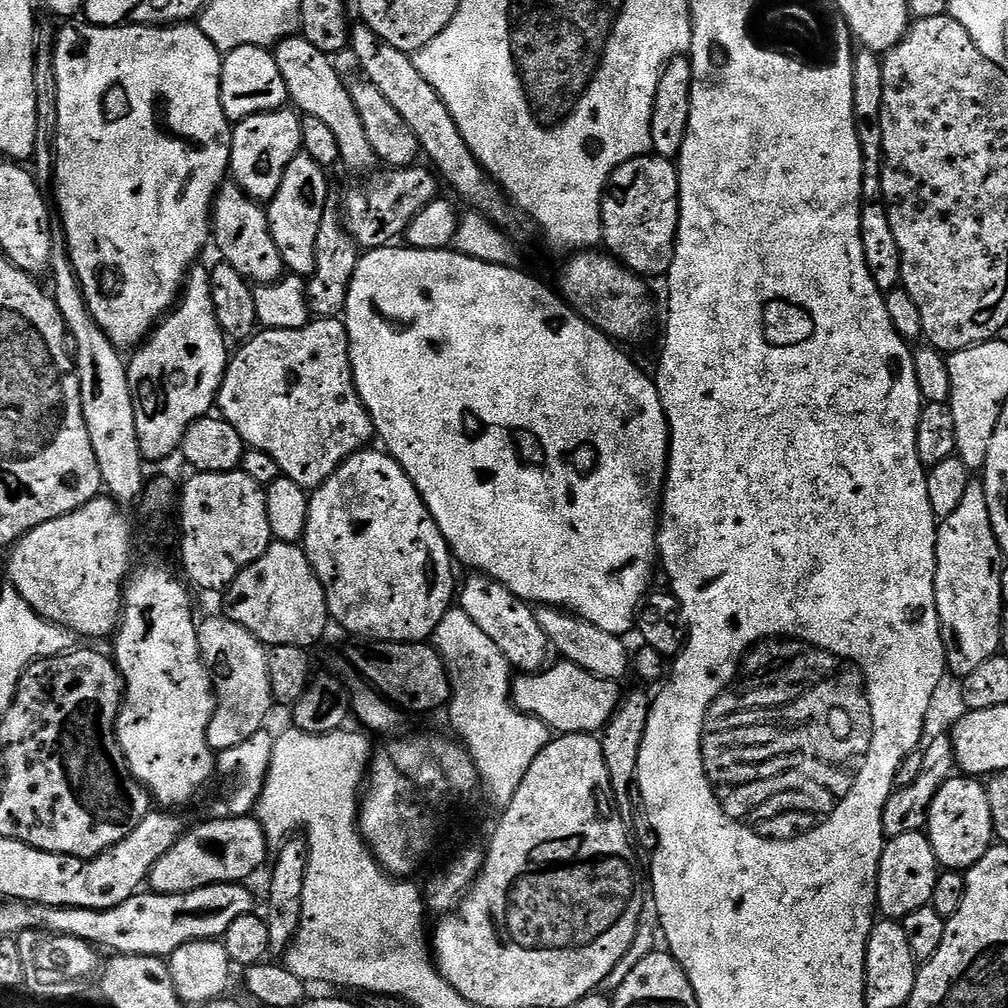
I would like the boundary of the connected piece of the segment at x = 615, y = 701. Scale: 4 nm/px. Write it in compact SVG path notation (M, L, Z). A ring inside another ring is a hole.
M553 663L539 672L517 675L512 682L512 703L518 711L538 718L553 733L599 733L620 707L621 685L615 680L590 674L577 664L559 663Z

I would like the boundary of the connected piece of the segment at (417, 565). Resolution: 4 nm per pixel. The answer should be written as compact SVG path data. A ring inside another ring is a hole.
M361 450L356 452L349 460L341 464L340 469L323 486L311 493L308 501L308 521L306 522L302 547L304 553L308 555L308 561L314 570L314 574L318 574L318 578L324 587L329 617L335 623L337 620L346 631L352 632L348 634L356 638L367 638L369 640L391 640L394 644L424 642L431 637L432 631L438 626L438 622L442 622L442 618L446 615L448 609L453 607L454 597L458 592L458 576L456 580L455 574L452 573L454 557L448 549L448 543L442 534L442 530L438 530L426 502L418 494L414 482L410 482L406 470L402 470L402 466L398 466L396 459L389 456L387 451L372 451Z

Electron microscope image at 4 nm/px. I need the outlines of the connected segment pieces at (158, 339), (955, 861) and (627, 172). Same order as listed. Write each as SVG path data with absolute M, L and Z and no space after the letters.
M193 267L189 272L178 303L149 332L147 340L133 351L136 353L133 354L132 360L130 356L127 361L140 452L148 462L177 455L182 438L190 425L213 411L216 396L220 393L224 381L224 372L228 369L230 344L214 314L214 298L210 294L212 274L207 267L205 269L200 267Z
M953 775L940 787L930 806L926 835L941 869L967 870L975 866L994 844L987 787L979 779Z
M649 154L612 171L600 202L602 244L629 272L641 278L667 277L676 249L679 221L680 174L673 161Z

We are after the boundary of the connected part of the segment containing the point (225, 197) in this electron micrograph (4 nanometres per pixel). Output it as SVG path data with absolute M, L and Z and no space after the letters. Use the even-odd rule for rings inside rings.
M225 182L220 185L220 191L216 193L216 199L212 206L212 235L214 248L221 252L223 259L238 274L245 276L253 285L273 284L281 280L286 274L282 254L278 254L278 246L274 246L274 238L270 234L267 211L257 201L251 200L246 193L234 182Z

